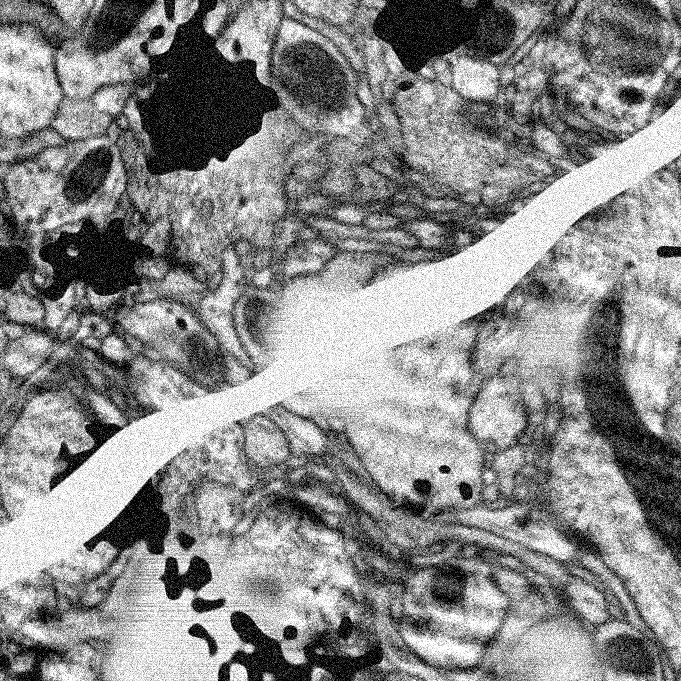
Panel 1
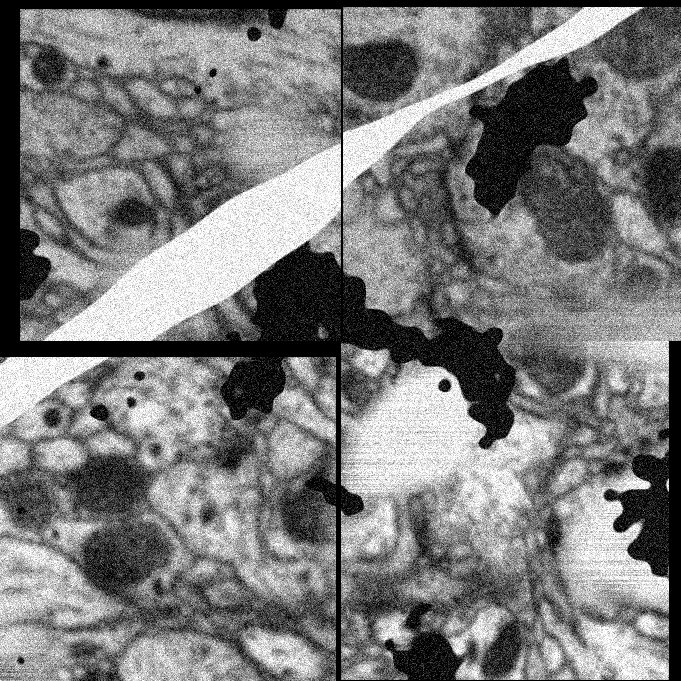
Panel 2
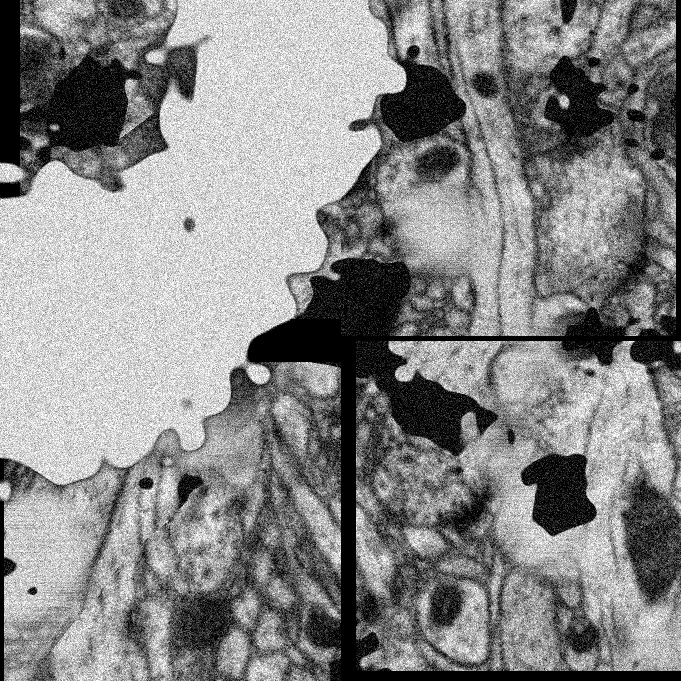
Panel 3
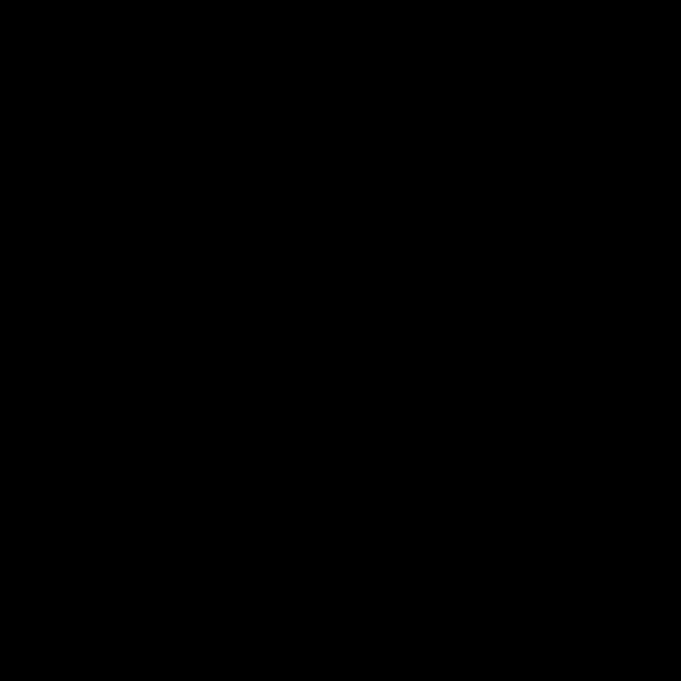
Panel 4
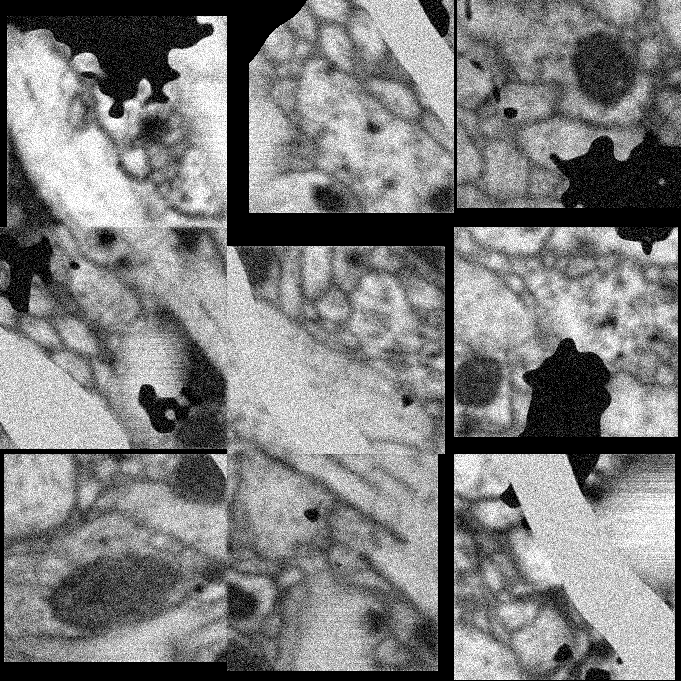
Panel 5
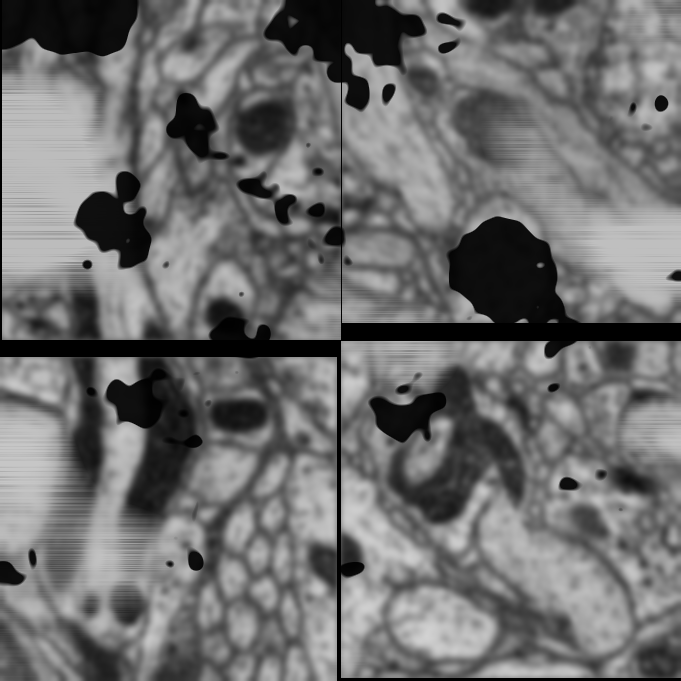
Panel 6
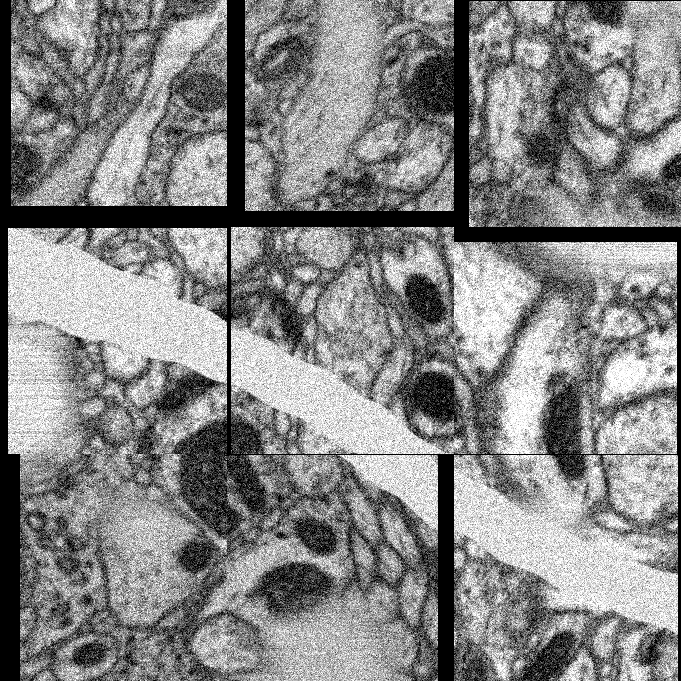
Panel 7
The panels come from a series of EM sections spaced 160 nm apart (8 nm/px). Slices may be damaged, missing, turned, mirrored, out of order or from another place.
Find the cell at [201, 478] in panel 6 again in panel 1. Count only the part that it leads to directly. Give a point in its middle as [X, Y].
[265, 443]

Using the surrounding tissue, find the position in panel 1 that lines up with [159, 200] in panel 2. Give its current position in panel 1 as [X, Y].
[454, 578]

